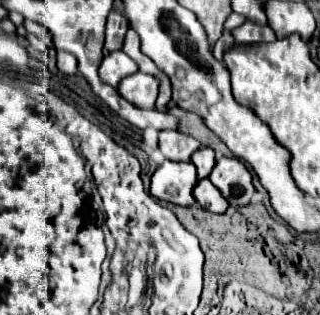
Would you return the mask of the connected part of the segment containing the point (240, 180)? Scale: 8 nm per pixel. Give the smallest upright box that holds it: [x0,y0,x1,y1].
[209,157,255,205]

